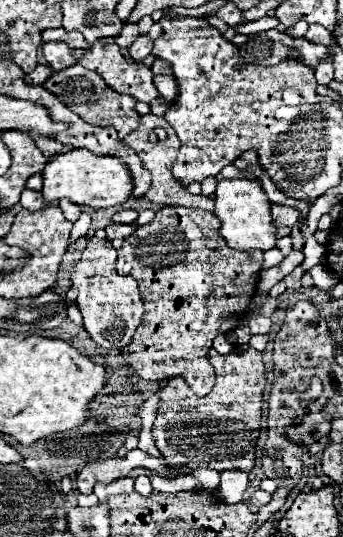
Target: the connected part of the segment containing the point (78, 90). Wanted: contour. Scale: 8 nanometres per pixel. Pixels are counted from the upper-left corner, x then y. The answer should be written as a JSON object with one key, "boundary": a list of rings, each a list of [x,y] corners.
{"boundary":[[[81,64],[69,66],[63,72],[55,72],[45,82],[45,88],[53,92],[69,110],[73,110],[77,116],[81,116],[87,124],[93,126],[113,126],[119,132],[119,138],[123,140],[127,134],[131,134],[135,128],[139,128],[141,116],[135,110],[137,100],[133,96],[119,96],[119,92],[111,92],[107,84],[103,84],[103,78],[97,72],[91,72],[83,68]]]}

